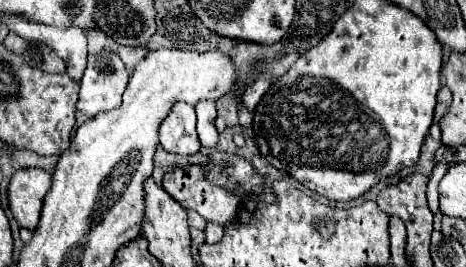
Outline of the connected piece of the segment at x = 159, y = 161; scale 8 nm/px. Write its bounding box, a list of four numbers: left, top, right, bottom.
[153,146,191,168]

